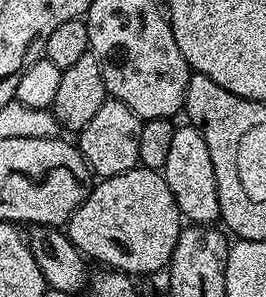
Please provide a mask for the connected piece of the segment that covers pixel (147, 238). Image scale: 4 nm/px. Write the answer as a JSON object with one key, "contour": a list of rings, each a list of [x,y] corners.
{"contour":[[[143,167],[122,171],[122,175],[97,180],[89,188],[88,198],[75,209],[72,218],[66,222],[69,239],[89,262],[97,261],[100,264],[97,266],[129,275],[156,273],[159,269],[160,272],[167,270],[168,263],[174,255],[174,247],[180,238],[181,228],[180,208],[178,203],[174,203],[174,195],[170,195],[170,187],[163,172]]]}

